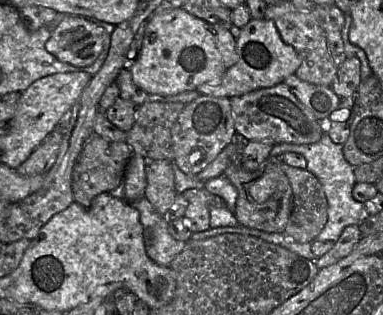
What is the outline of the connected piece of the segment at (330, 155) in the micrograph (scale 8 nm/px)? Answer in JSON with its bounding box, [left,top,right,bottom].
[270,131,365,242]

